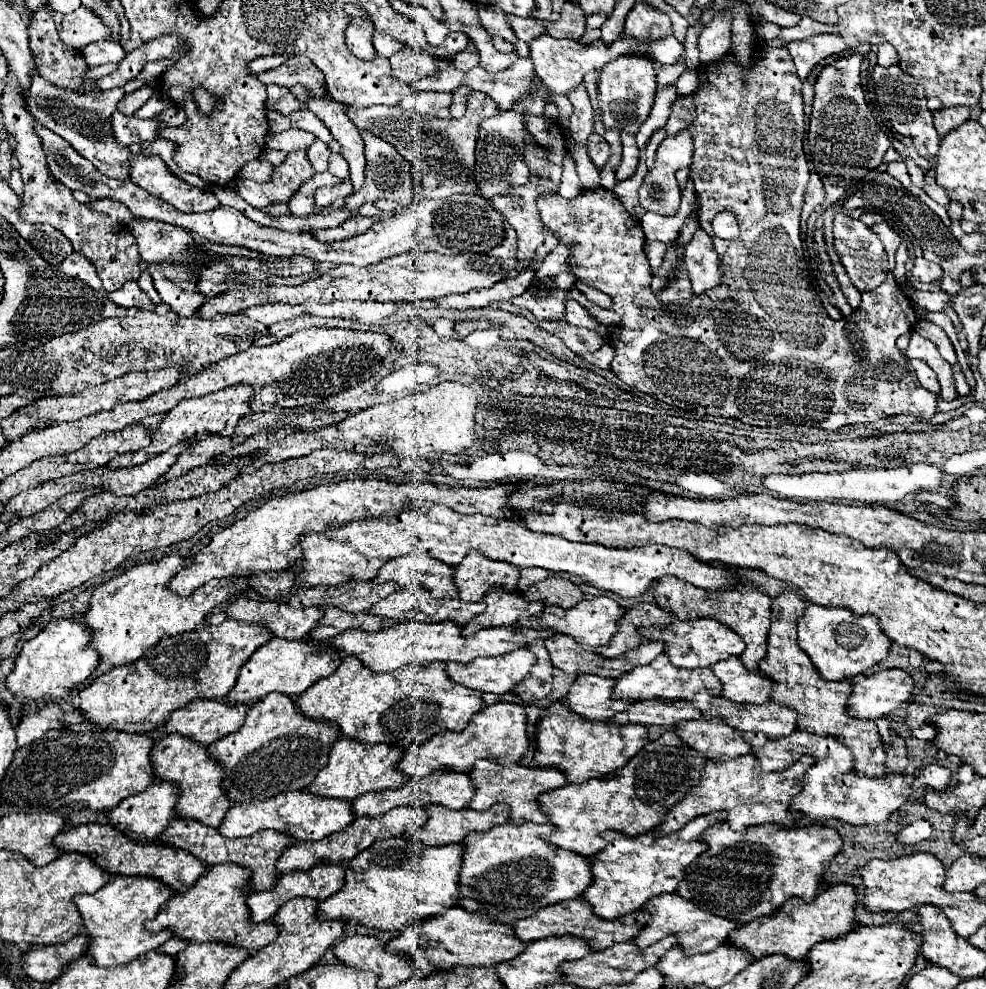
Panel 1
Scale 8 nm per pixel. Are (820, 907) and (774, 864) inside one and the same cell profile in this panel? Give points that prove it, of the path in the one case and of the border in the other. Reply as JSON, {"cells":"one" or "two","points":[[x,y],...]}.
{"cells":"two","points":[[754,920],[759,919],[761,916],[774,914],[775,910],[778,910],[792,897],[799,897],[805,900],[805,902],[812,902],[822,889]]}

